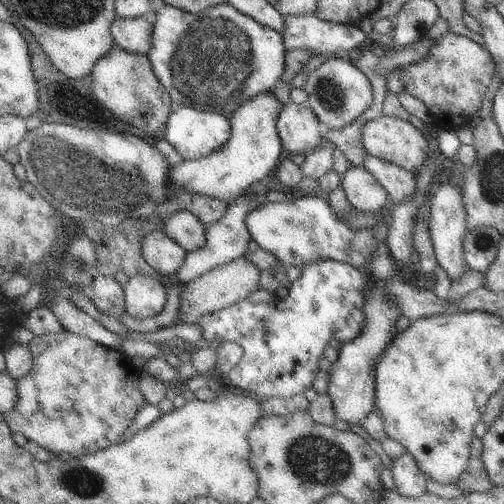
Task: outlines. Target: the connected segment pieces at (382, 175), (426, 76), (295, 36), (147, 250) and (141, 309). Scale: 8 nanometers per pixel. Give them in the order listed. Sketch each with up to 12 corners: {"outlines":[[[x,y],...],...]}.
{"outlines":[[[370,154],[362,166],[395,206],[416,190],[412,173]],[[449,31],[400,70],[404,90],[445,130],[470,125],[492,56]],[[284,15],[285,52],[354,55],[370,35],[354,24]],[[157,229],[142,240],[153,270],[174,276],[187,253]],[[151,275],[124,286],[125,311],[148,319],[164,310],[167,290]]]}

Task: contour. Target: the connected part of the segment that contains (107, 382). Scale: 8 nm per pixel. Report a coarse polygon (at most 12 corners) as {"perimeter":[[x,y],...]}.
{"perimeter":[[35,336],[4,421],[53,455],[108,448],[146,404],[122,351]]}

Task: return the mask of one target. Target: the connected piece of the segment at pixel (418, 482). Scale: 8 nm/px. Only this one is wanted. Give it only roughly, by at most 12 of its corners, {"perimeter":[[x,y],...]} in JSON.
{"perimeter":[[412,454],[393,460],[392,475],[402,497],[420,497],[429,478]]}

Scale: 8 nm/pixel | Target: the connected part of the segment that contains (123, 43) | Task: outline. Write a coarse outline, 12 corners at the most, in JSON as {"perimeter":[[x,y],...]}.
{"perimeter":[[143,17],[117,18],[114,43],[147,56],[154,26]]}

